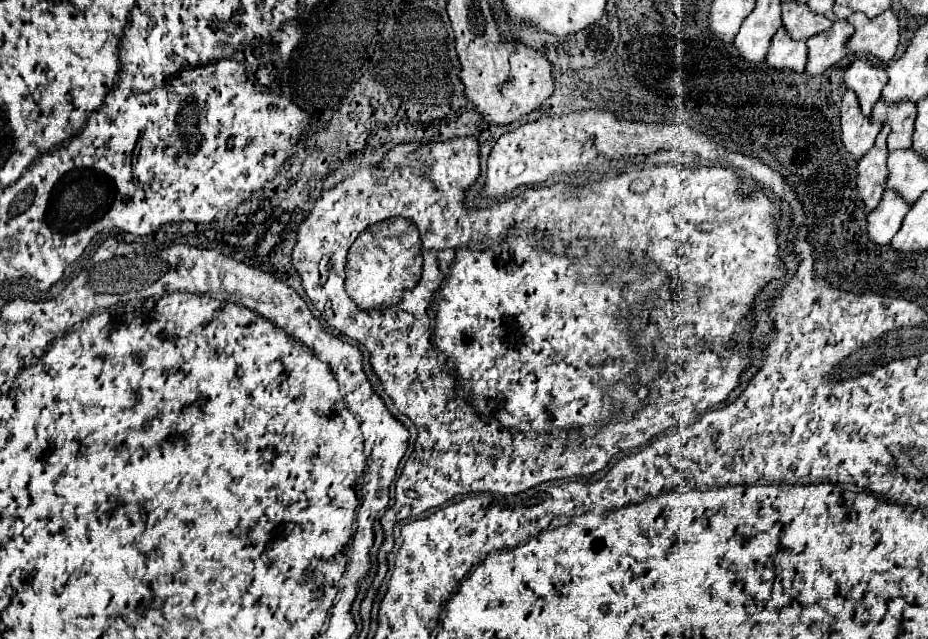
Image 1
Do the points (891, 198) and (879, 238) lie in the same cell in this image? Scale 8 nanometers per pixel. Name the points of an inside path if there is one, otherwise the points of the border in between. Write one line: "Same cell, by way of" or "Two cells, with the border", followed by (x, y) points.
Same cell, by way of (881, 218)

